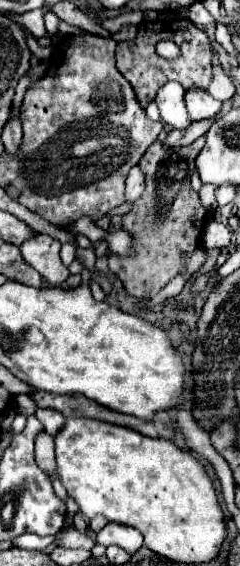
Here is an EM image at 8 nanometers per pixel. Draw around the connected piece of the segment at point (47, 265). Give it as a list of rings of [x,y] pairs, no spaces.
[[[35,233],[33,237],[25,239],[21,245],[21,257],[39,271],[51,285],[61,285],[69,277],[69,269],[59,259],[61,243],[49,235]]]

